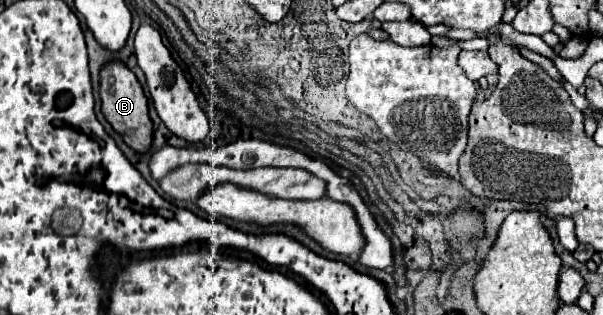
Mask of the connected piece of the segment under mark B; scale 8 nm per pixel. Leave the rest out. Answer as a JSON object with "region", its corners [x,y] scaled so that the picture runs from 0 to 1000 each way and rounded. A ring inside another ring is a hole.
{"region":[[[199,190],[176,197],[166,222],[166,317],[172,375],[186,394],[186,406],[202,425],[206,451],[219,463],[226,483],[242,483],[252,457],[252,381],[245,368],[245,311],[239,305],[235,267],[226,235]]]}

